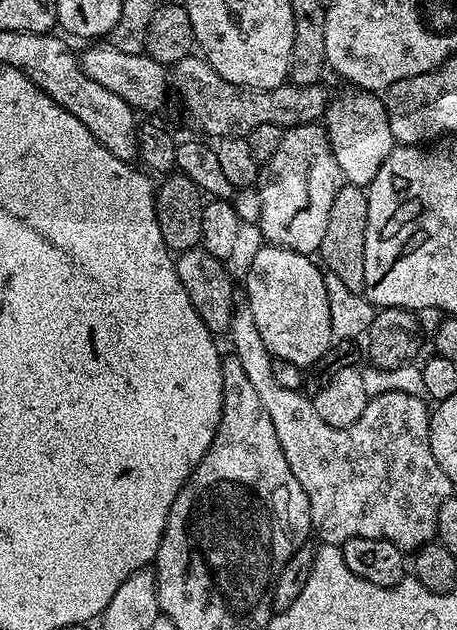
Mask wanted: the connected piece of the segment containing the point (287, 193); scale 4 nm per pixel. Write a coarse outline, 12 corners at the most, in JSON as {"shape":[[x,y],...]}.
{"shape":[[325,126],[260,171],[267,244],[313,256],[343,182]]}

